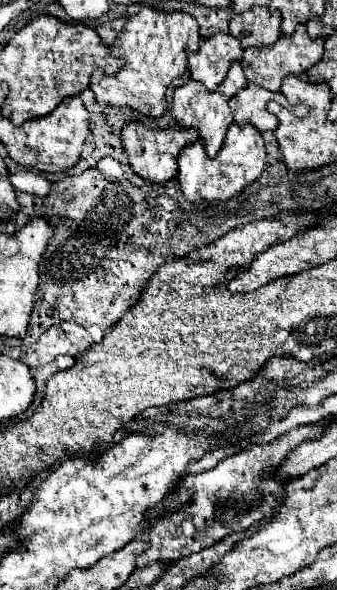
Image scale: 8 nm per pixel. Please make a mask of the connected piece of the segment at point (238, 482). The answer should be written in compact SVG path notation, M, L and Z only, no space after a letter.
M321 422L295 428L285 436L279 436L279 440L255 444L243 452L233 454L231 458L221 460L209 472L185 476L181 486L191 492L191 500L187 504L179 506L177 510L169 510L165 504L157 504L145 512L147 528L141 538L149 540L149 548L139 554L137 568L145 568L157 562L171 562L179 556L187 556L189 552L199 552L201 548L223 540L223 536L245 532L249 526L271 516L273 508L277 508L275 504L279 504L279 496L283 496L283 482L261 476L283 462L285 456L303 440L319 436L321 428Z

